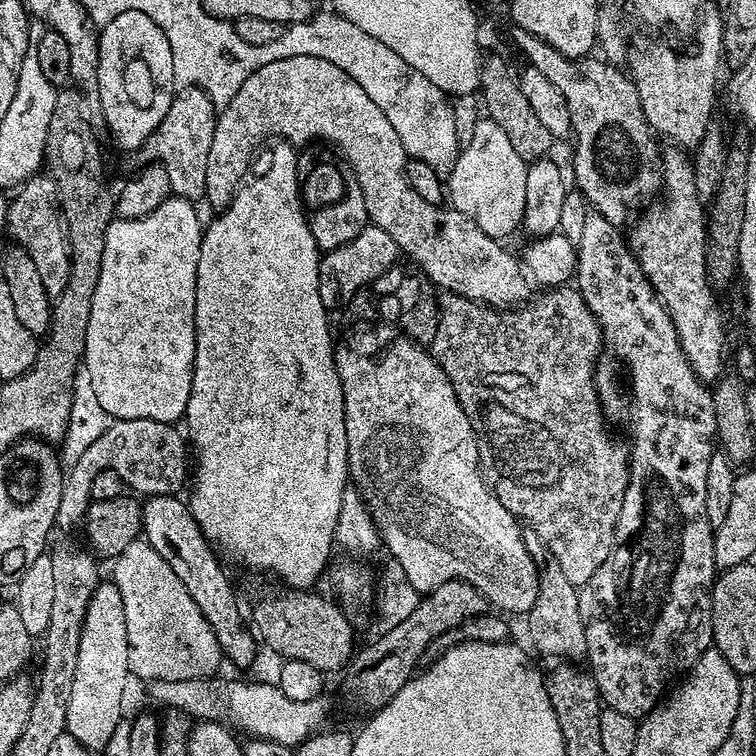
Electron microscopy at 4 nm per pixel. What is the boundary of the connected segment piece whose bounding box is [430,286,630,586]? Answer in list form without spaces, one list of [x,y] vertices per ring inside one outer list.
[[[556,286],[551,290],[544,290],[533,304],[520,308],[517,312],[512,310],[497,310],[492,306],[485,306],[475,300],[468,300],[465,296],[445,295],[440,300],[440,317],[438,318],[438,330],[431,333],[430,351],[436,357],[436,361],[442,366],[446,378],[454,386],[454,394],[462,406],[464,413],[470,418],[472,429],[476,432],[478,442],[478,454],[480,455],[480,472],[484,475],[484,481],[491,488],[492,493],[510,510],[517,521],[523,522],[527,527],[542,538],[542,542],[548,548],[548,553],[555,558],[558,566],[562,566],[566,579],[577,586],[583,586],[594,578],[594,574],[600,571],[602,562],[606,562],[613,555],[612,543],[616,540],[616,524],[621,523],[620,511],[622,502],[628,495],[628,482],[630,479],[630,460],[624,452],[608,437],[604,429],[606,417],[604,409],[600,407],[600,399],[596,393],[596,361],[602,347],[602,330],[594,318],[594,314],[586,306],[582,294],[572,286]]]

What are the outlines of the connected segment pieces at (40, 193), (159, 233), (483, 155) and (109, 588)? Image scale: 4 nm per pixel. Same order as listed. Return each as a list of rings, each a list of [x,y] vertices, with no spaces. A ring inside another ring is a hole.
[[[37,174],[24,181],[11,197],[8,206],[6,231],[16,239],[13,241],[19,247],[26,250],[26,254],[30,254],[30,258],[34,258],[34,266],[42,278],[42,286],[46,286],[46,294],[49,298],[63,294],[66,290],[66,282],[70,278],[72,257],[67,246],[67,233],[58,230],[60,215],[56,182],[48,174]]]
[[[175,194],[169,196],[158,210],[154,210],[146,218],[137,220],[113,219],[106,230],[104,249],[102,250],[102,274],[98,274],[98,286],[94,290],[94,302],[90,306],[90,326],[86,326],[86,346],[84,347],[83,367],[90,372],[94,391],[102,408],[109,417],[124,419],[156,419],[158,422],[175,425],[180,416],[188,410],[192,393],[192,371],[196,361],[196,279],[198,278],[198,258],[200,257],[200,241],[202,239],[202,223],[196,213],[197,205],[191,200],[183,200]]]
[[[483,118],[476,124],[472,137],[467,137],[461,147],[452,172],[446,178],[446,192],[450,197],[451,207],[469,216],[486,235],[504,238],[524,222],[526,210],[526,178],[528,164],[510,146],[506,130],[502,130],[491,118]]]
[[[114,582],[98,584],[91,596],[79,638],[77,665],[68,699],[66,730],[81,745],[98,752],[120,722],[126,678],[130,676],[125,606]]]

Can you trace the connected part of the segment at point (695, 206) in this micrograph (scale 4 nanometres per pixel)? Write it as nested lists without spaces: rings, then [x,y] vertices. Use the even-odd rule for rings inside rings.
[[[668,150],[662,156],[662,195],[664,194],[664,208],[656,208],[653,212],[639,213],[640,221],[627,233],[628,247],[640,263],[644,277],[652,283],[656,297],[664,303],[664,308],[676,327],[682,350],[694,374],[699,380],[715,382],[721,379],[724,368],[724,320],[720,317],[720,304],[716,301],[717,293],[708,281],[706,270],[706,208],[696,193],[696,169],[693,161],[688,160],[683,151]]]

